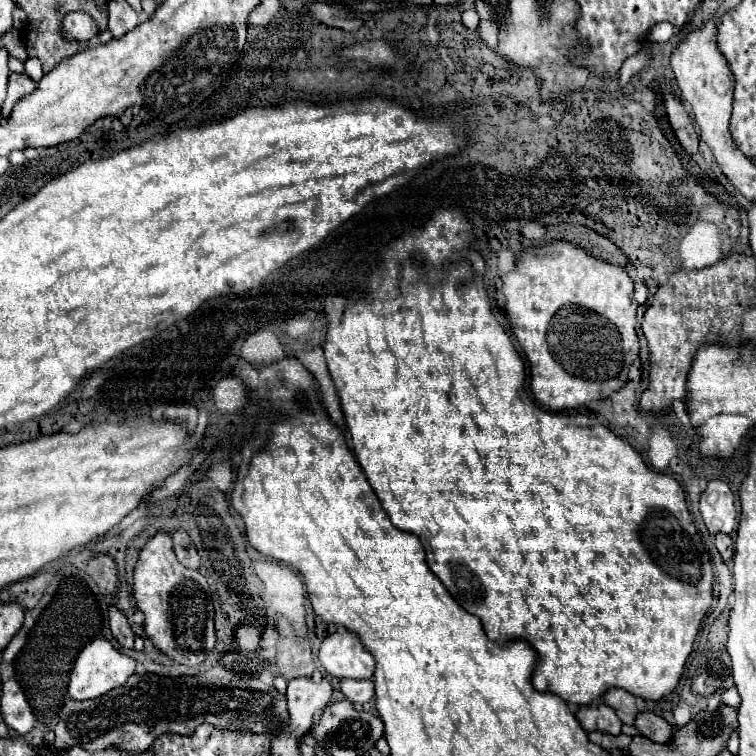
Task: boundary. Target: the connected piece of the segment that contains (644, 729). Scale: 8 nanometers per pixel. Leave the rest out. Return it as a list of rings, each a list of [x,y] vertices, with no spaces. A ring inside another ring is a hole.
[[[639,713],[635,727],[641,731],[643,737],[647,737],[655,743],[669,743],[671,735],[673,735],[673,727],[665,719],[661,719],[653,713]]]

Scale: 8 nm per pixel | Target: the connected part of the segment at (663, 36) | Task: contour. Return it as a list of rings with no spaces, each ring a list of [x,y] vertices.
[[[659,23],[649,31],[649,41],[653,43],[665,43],[673,35],[673,25],[671,23]]]

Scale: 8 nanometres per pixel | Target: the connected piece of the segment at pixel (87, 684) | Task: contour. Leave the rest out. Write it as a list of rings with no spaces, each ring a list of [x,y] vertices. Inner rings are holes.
[[[99,637],[93,639],[89,645],[83,647],[83,651],[79,653],[79,659],[75,661],[75,667],[69,675],[69,695],[75,701],[85,701],[85,699],[95,699],[105,695],[107,691],[121,687],[135,671],[135,659],[131,659],[125,653],[119,653],[107,639]]]

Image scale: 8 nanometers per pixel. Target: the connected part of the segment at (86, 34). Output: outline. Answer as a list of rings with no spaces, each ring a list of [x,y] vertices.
[[[71,11],[63,17],[63,37],[75,41],[93,41],[99,37],[99,27],[85,11]]]

